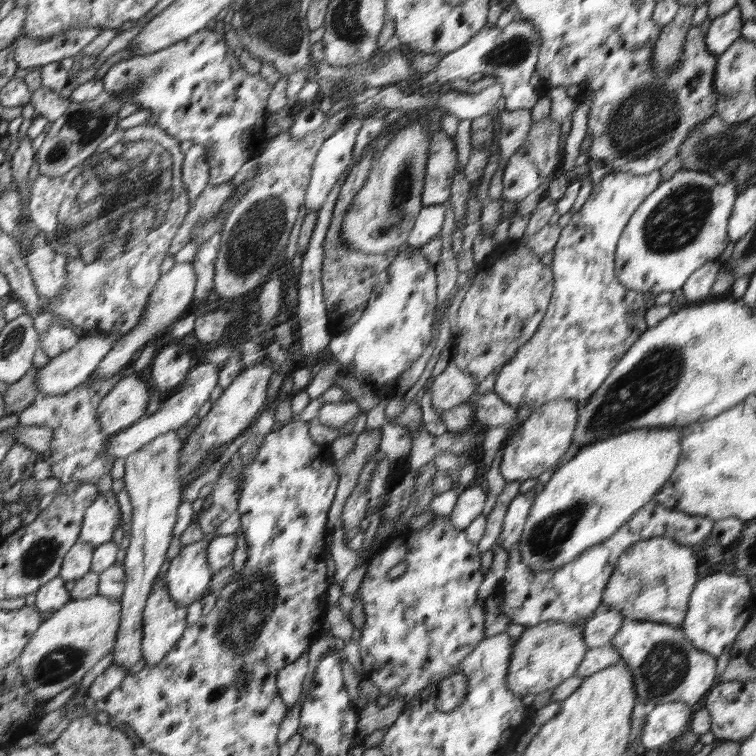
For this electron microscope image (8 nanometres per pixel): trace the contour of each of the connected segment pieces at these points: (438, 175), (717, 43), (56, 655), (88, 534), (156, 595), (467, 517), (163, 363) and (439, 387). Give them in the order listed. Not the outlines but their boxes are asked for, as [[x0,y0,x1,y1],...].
[[423,130,456,207],[705,6,742,55],[17,596,123,700],[81,489,122,546],[144,573,186,667],[448,486,486,529],[152,351,192,394],[431,362,478,414]]

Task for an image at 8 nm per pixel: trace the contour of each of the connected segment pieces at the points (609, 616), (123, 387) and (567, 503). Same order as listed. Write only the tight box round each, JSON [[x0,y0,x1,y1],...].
[[582,609,625,648],[99,373,150,437],[519,427,681,574]]

